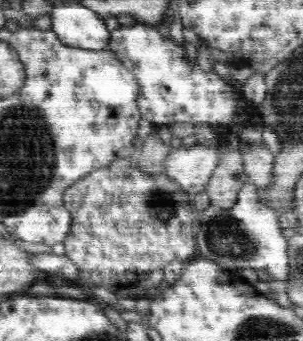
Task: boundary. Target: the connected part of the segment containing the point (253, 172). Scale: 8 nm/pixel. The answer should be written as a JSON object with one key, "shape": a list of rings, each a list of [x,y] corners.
{"shape":[[[240,141],[239,153],[243,159],[243,168],[249,181],[260,189],[271,186],[273,176],[273,153],[254,143]]]}

